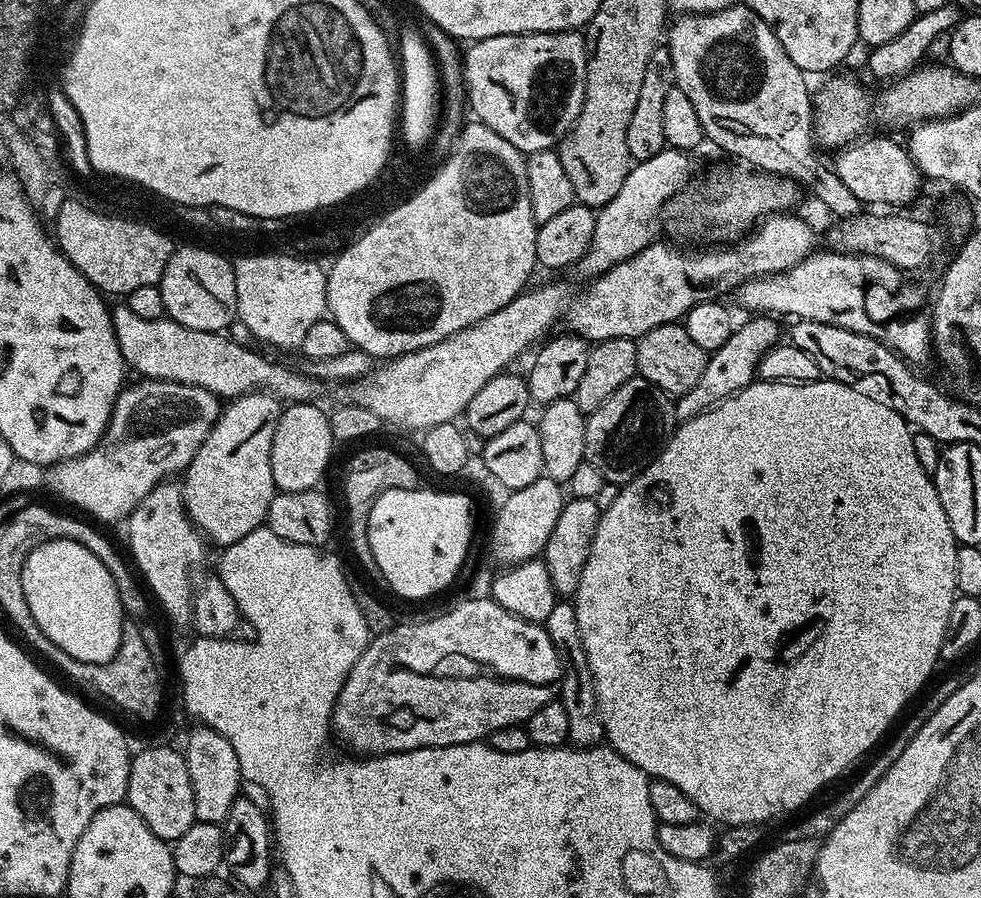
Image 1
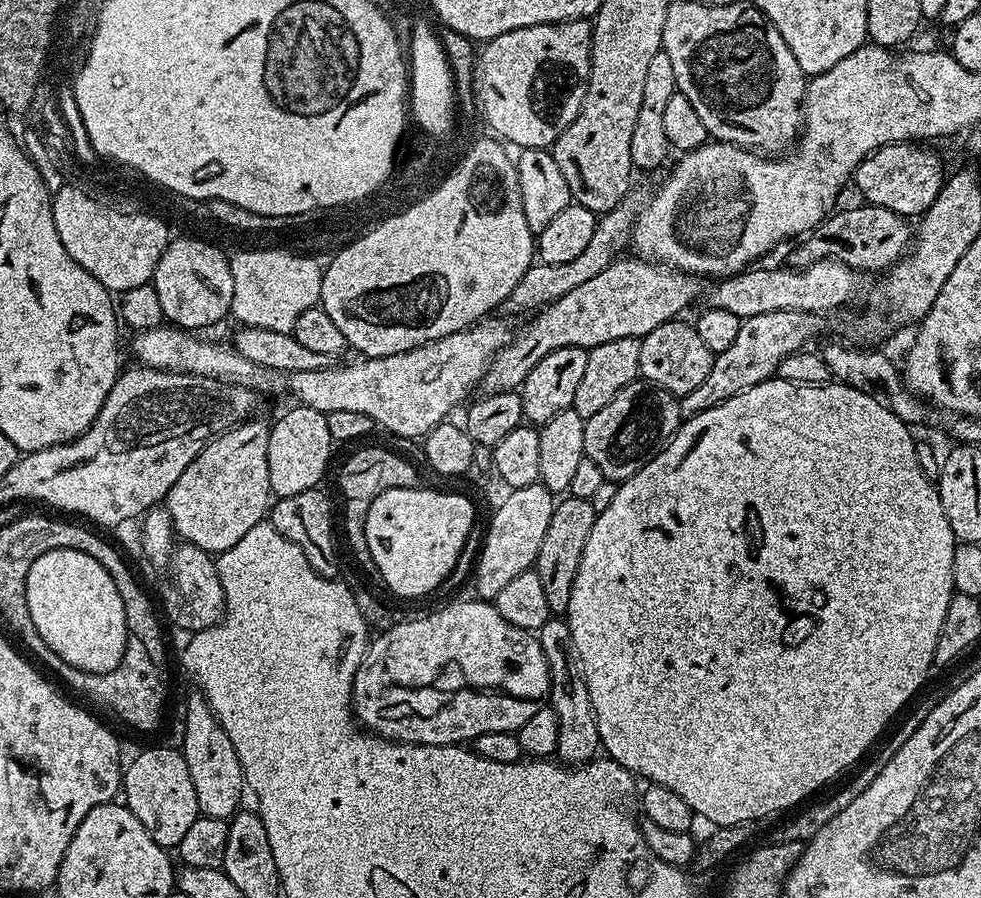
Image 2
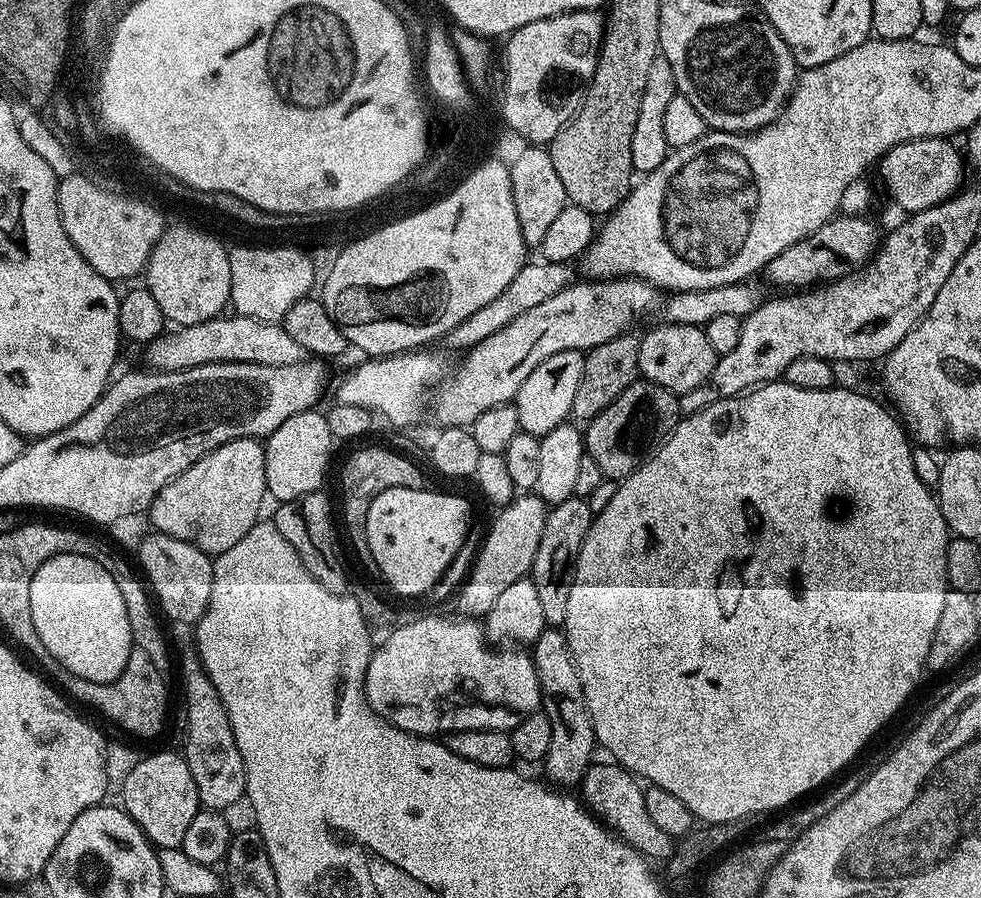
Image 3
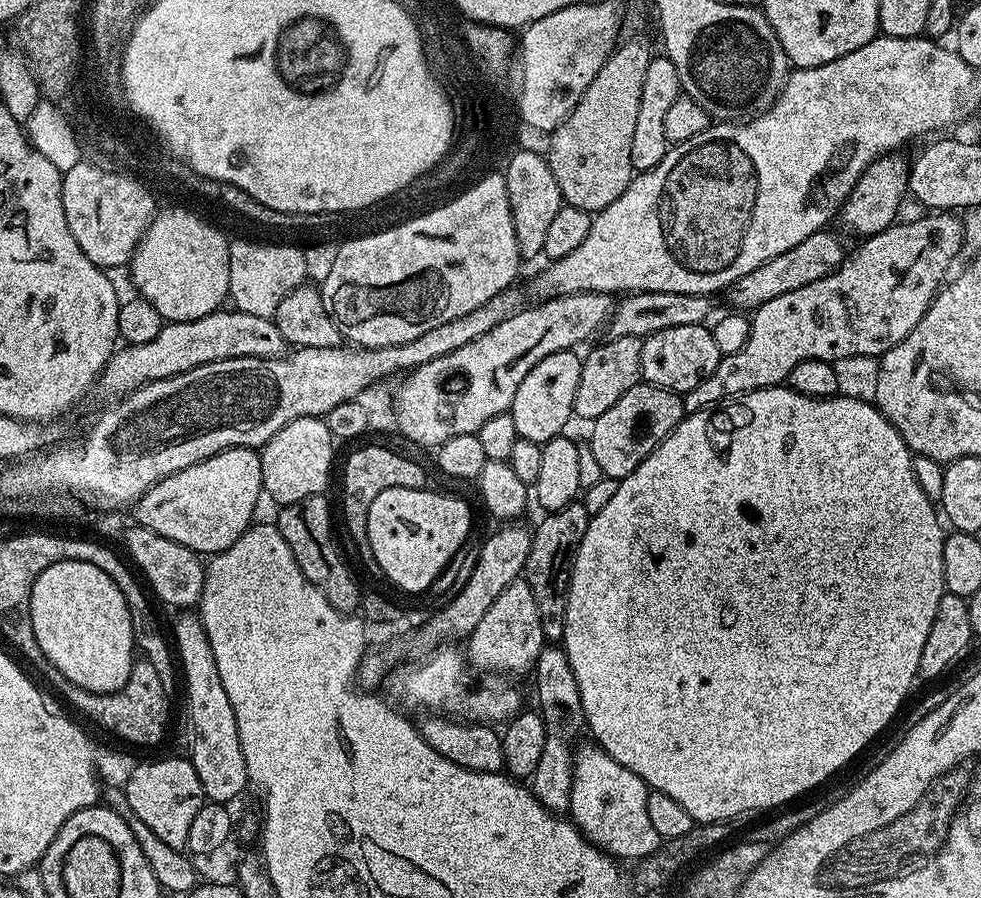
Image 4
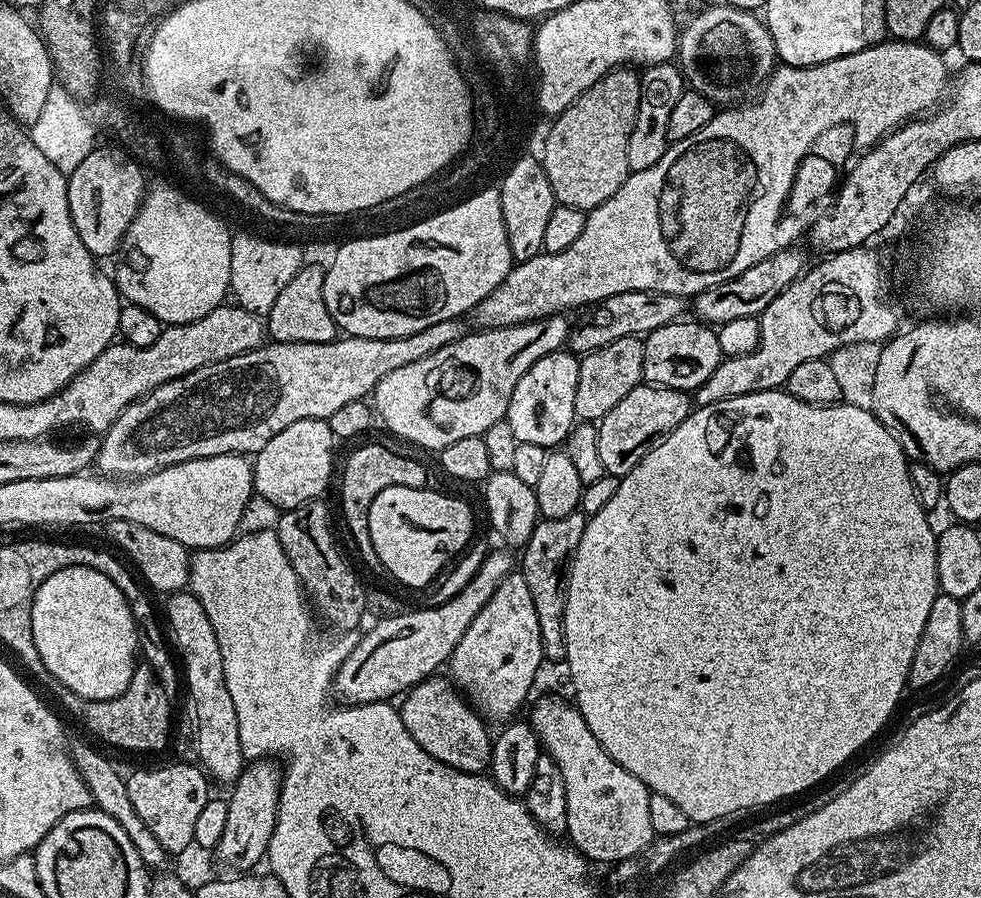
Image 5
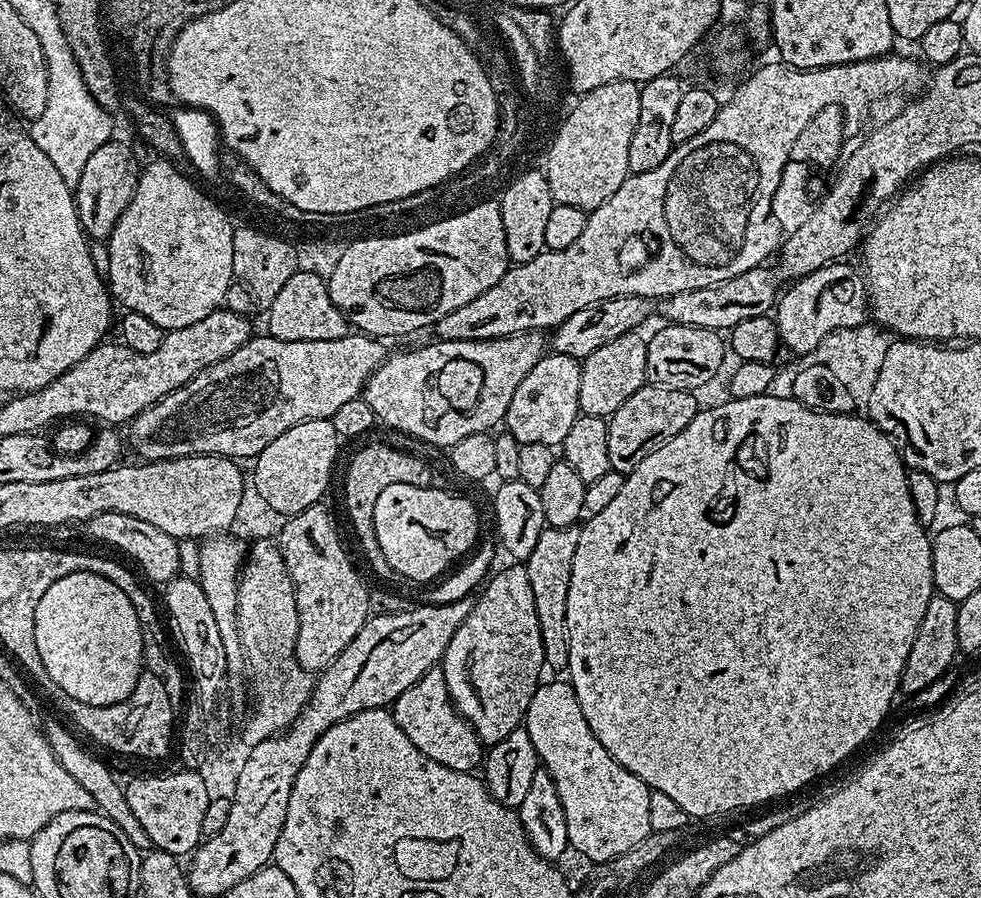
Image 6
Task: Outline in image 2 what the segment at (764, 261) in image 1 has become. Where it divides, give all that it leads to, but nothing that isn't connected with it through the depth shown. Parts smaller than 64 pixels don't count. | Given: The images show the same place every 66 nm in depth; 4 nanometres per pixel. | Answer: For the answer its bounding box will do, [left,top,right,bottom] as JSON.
[486,258,701,392]

